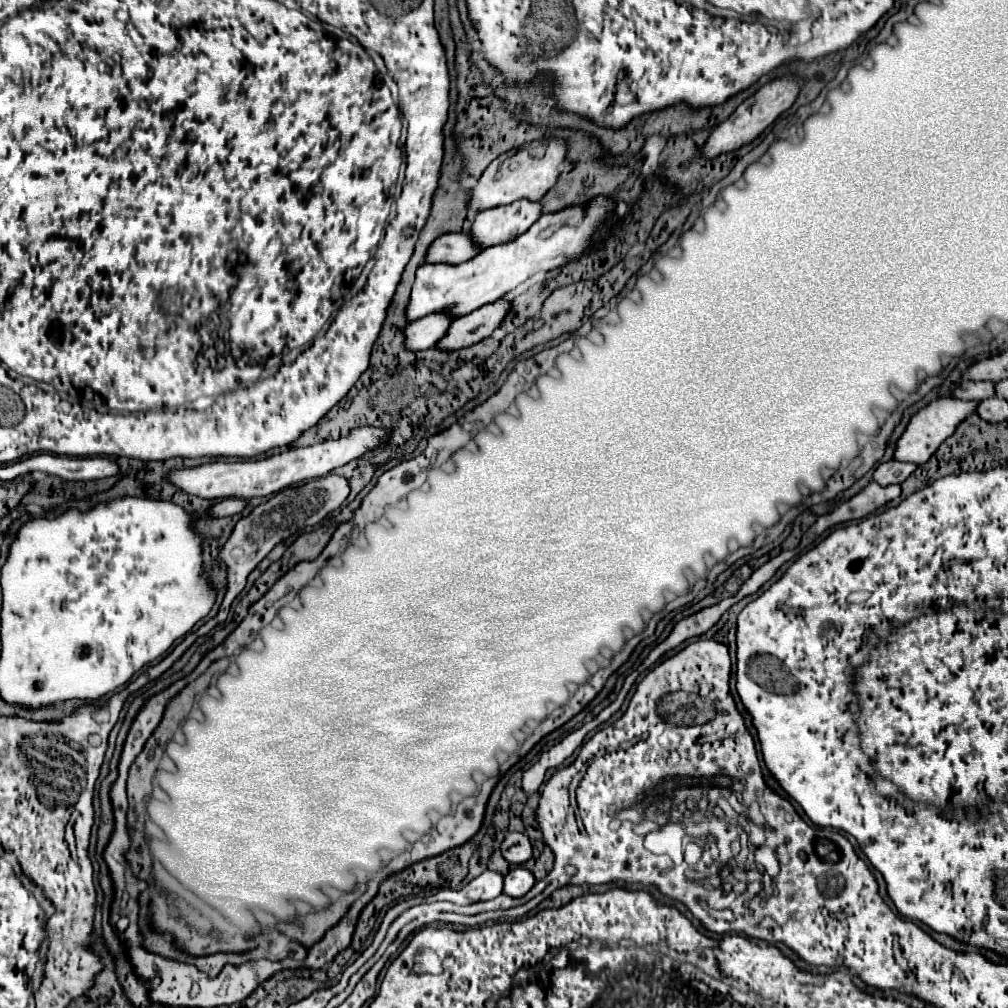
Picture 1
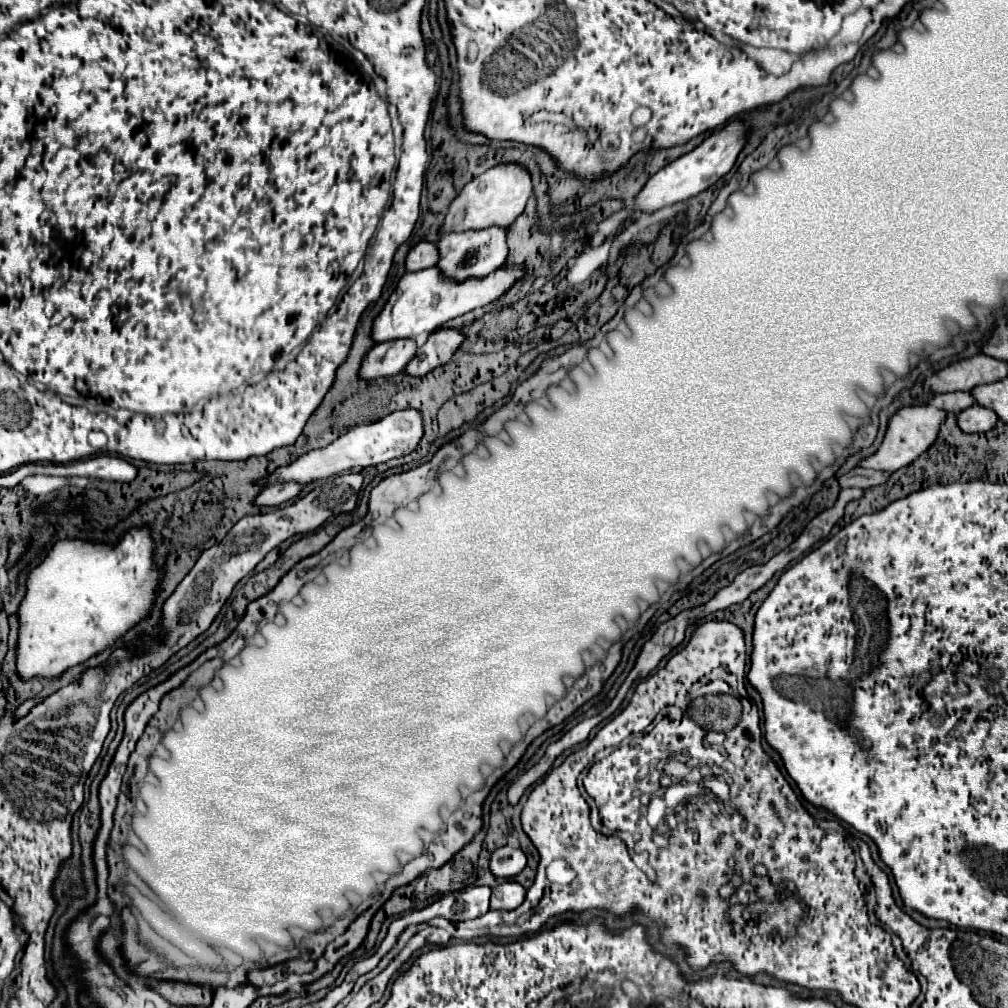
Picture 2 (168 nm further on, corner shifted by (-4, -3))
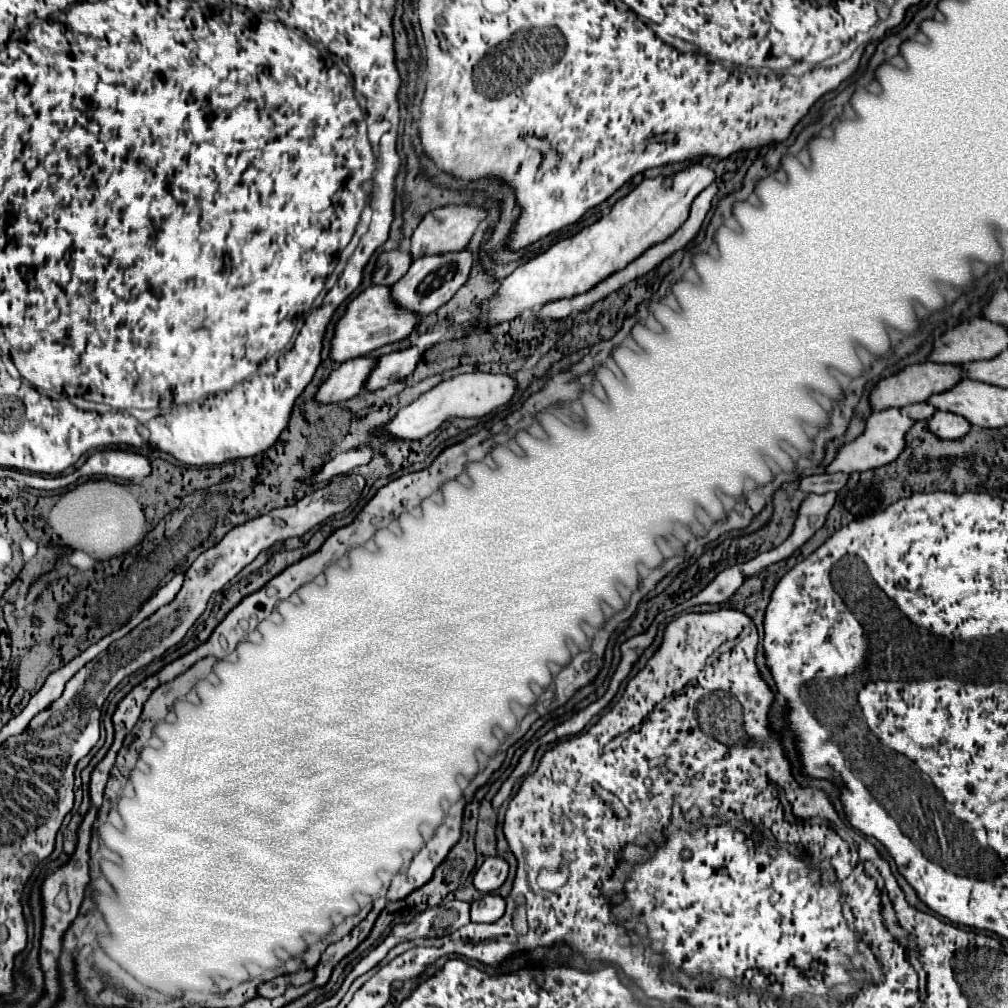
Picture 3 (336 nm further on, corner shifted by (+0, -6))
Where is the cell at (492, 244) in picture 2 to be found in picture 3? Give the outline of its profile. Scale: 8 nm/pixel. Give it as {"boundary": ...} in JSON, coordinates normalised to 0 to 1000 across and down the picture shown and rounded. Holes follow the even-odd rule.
{"boundary":[[[454,249],[450,253],[433,253],[427,257],[413,257],[407,263],[405,271],[387,285],[389,297],[399,307],[409,309],[413,313],[431,311],[437,303],[446,299],[448,293],[462,281],[468,261],[470,261],[470,253],[466,249]]]}

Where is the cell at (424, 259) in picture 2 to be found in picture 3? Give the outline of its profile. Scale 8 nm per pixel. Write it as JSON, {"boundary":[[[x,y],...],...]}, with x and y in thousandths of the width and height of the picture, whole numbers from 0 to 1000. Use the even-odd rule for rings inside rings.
{"boundary":[[[381,249],[373,257],[373,265],[369,269],[369,281],[373,283],[391,283],[407,265],[409,257],[399,249]]]}

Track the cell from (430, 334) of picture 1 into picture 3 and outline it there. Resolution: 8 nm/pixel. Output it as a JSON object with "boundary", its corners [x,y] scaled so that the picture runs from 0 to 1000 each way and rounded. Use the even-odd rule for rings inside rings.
{"boundary":[[[355,354],[339,360],[315,384],[312,398],[325,402],[325,400],[337,400],[353,394],[359,388],[359,380],[363,378],[367,364],[371,364],[371,356],[367,354]]]}

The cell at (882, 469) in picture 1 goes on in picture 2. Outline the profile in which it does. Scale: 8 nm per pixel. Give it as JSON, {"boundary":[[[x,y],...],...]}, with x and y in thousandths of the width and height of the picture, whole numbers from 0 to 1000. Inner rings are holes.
{"boundary":[[[847,464],[841,470],[833,472],[831,478],[835,484],[841,482],[849,482],[849,484],[865,484],[871,480],[877,480],[883,474],[883,468],[875,468],[875,466],[865,466],[865,464]]]}

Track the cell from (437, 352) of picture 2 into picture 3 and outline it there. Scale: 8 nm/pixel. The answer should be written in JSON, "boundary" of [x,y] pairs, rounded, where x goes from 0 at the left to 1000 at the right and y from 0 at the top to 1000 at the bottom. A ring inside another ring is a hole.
{"boundary":[[[401,346],[401,348],[393,348],[387,352],[375,354],[371,366],[367,368],[367,372],[361,380],[361,386],[373,388],[373,386],[379,386],[387,380],[403,376],[411,368],[415,354],[417,352],[413,350],[413,346]]]}

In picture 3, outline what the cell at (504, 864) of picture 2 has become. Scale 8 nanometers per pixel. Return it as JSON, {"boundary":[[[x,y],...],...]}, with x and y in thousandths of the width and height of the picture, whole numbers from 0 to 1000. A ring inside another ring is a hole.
{"boundary":[[[486,850],[470,868],[470,880],[476,886],[488,886],[504,870],[504,856],[498,850]]]}

